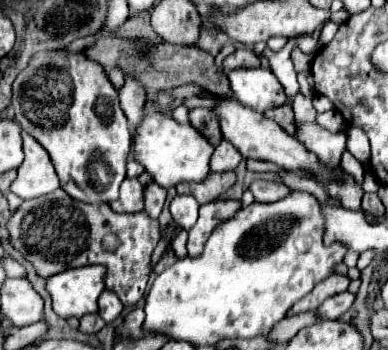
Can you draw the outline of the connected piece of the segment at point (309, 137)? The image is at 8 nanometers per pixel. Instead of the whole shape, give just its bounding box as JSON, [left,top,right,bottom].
[297,125,347,165]

